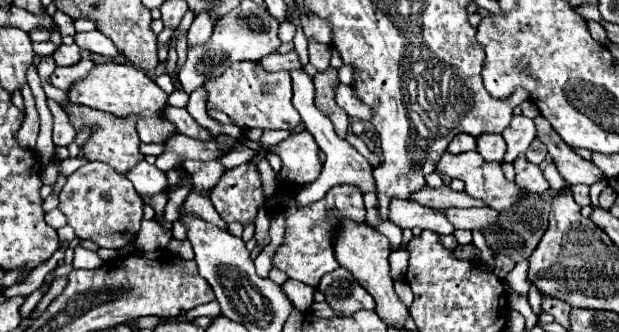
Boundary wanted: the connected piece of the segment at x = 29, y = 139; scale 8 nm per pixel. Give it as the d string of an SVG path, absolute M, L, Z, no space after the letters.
M22 84L20 86L20 94L24 98L24 108L26 108L26 118L24 118L24 124L18 132L18 140L26 146L26 148L34 148L36 146L36 136L38 136L38 126L40 126L40 118L38 118L38 112L36 112L36 106L34 106L34 96L30 92L30 86L28 84Z

